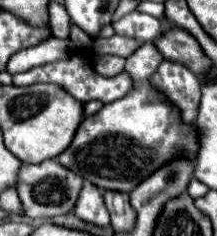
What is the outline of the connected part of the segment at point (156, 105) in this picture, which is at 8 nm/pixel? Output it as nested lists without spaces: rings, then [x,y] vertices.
[[[143,42],[143,46],[127,58],[125,70],[135,78],[135,90],[121,100],[105,104],[97,114],[81,122],[71,146],[57,156],[61,166],[105,190],[131,192],[143,178],[177,154],[197,154],[195,126],[181,124],[179,110],[169,102],[151,102],[149,78],[161,60],[163,56],[151,42]]]

